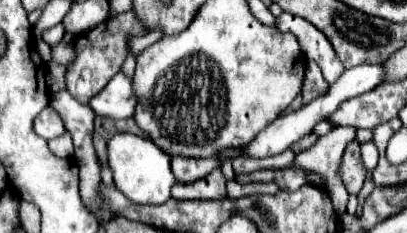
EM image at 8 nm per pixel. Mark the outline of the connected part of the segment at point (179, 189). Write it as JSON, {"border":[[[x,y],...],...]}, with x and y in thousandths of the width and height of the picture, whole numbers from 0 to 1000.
{"border":[[[526,725],[501,768],[486,768],[477,785],[432,785],[423,803],[428,854],[550,854],[555,845],[555,760],[541,725]]]}

